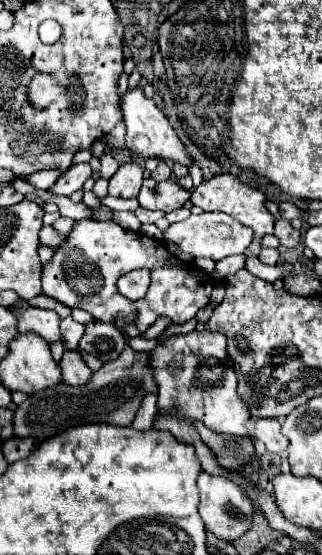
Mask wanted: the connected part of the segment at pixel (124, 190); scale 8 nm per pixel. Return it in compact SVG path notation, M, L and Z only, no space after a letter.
M124 162L118 168L118 172L110 178L108 194L118 198L136 198L140 192L142 180L144 180L144 168L136 162Z

